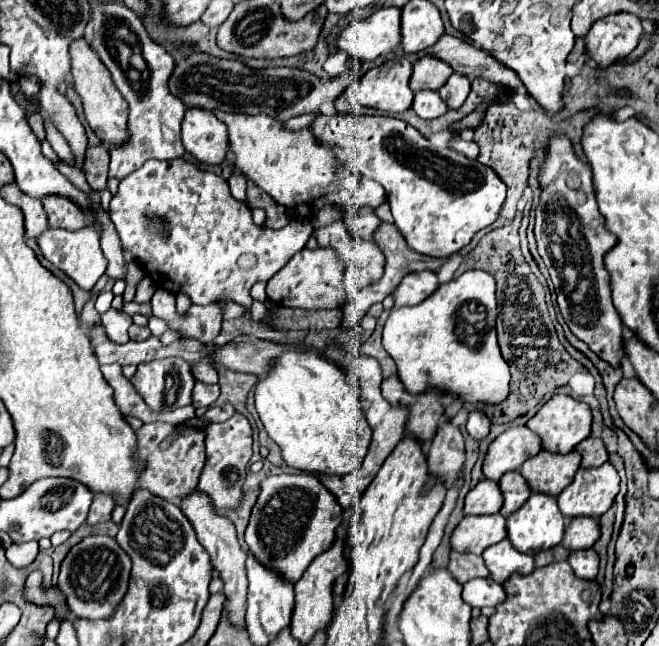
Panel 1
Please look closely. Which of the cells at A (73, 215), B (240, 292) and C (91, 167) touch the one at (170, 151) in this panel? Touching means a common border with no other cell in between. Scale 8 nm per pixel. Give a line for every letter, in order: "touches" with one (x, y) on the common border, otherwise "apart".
A: apart
B: touches (169, 159)
C: touches (109, 163)

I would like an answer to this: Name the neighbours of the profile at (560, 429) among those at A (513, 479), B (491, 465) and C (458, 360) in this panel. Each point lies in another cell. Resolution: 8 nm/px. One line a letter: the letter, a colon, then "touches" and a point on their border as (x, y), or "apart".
A: apart
B: touches (536, 434)
C: apart

